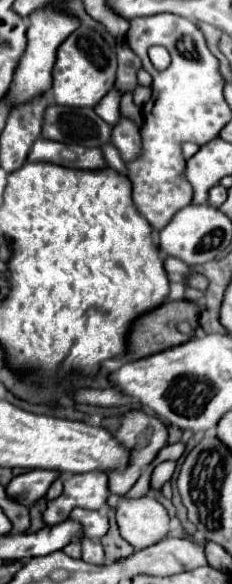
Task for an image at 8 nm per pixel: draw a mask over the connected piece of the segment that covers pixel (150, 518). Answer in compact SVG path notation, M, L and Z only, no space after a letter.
M151 496L137 500L121 498L117 506L117 524L121 536L135 550L157 544L169 532L167 510Z

